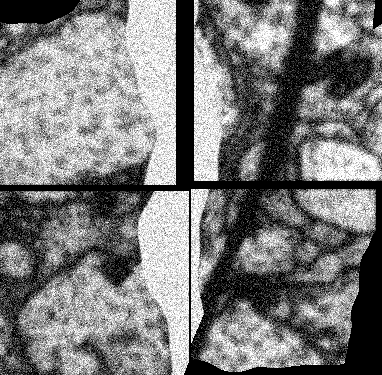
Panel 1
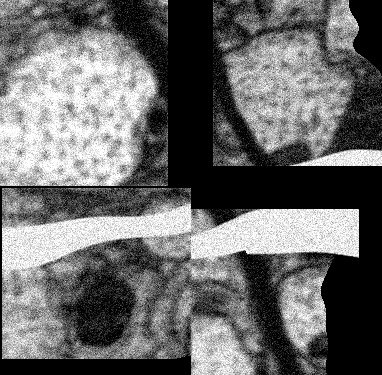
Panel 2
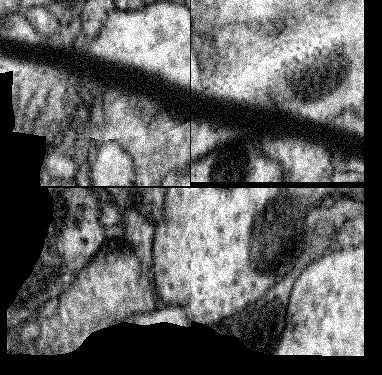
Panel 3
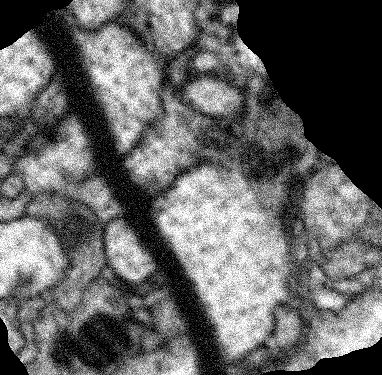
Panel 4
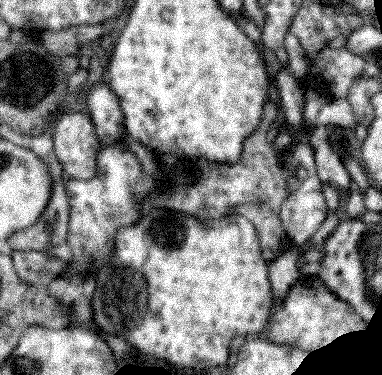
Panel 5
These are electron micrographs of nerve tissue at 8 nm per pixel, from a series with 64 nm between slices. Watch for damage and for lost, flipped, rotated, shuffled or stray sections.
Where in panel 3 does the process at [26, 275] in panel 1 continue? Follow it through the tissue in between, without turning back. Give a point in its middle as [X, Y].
[113, 173]

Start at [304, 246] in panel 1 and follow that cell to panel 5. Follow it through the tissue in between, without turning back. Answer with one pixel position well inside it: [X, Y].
[34, 268]

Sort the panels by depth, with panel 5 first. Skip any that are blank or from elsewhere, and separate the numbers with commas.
5, 3, 2, 4, 1

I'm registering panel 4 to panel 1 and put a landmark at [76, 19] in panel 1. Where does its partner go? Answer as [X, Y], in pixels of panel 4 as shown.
[261, 338]

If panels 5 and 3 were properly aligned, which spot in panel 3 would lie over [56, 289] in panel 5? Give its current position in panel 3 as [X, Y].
[346, 207]

